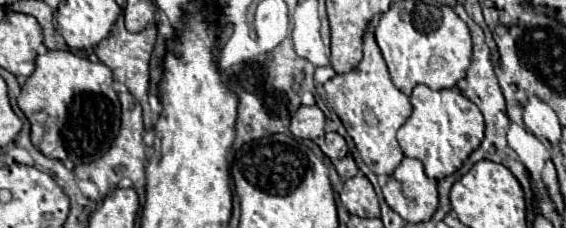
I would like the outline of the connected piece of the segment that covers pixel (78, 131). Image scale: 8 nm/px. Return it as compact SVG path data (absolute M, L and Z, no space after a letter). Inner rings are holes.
M47 51L43 55L37 55L37 67L31 77L27 77L27 83L21 87L19 95L19 109L25 113L25 117L33 125L33 143L35 147L45 153L47 157L55 157L59 161L73 161L89 163L105 155L109 151L113 139L119 133L119 121L121 121L121 105L119 97L113 89L113 75L111 69L103 63L93 63L87 57L79 57L71 51ZM43 111L47 117L43 123L37 123L35 113Z

